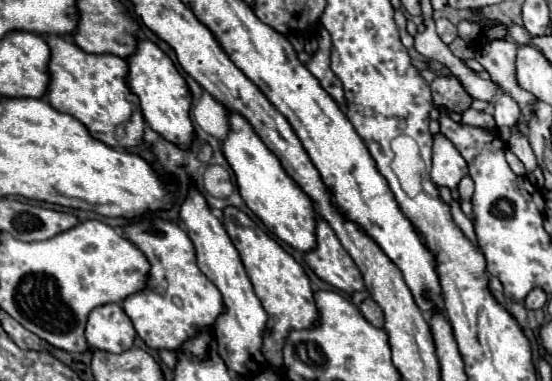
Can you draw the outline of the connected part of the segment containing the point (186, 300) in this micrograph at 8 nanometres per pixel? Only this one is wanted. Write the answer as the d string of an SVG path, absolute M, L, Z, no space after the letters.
M150 215L124 227L124 233L152 265L146 289L126 297L122 305L144 343L152 349L178 351L200 331L212 329L214 321L224 313L224 301L220 291L198 269L190 237L178 225Z

